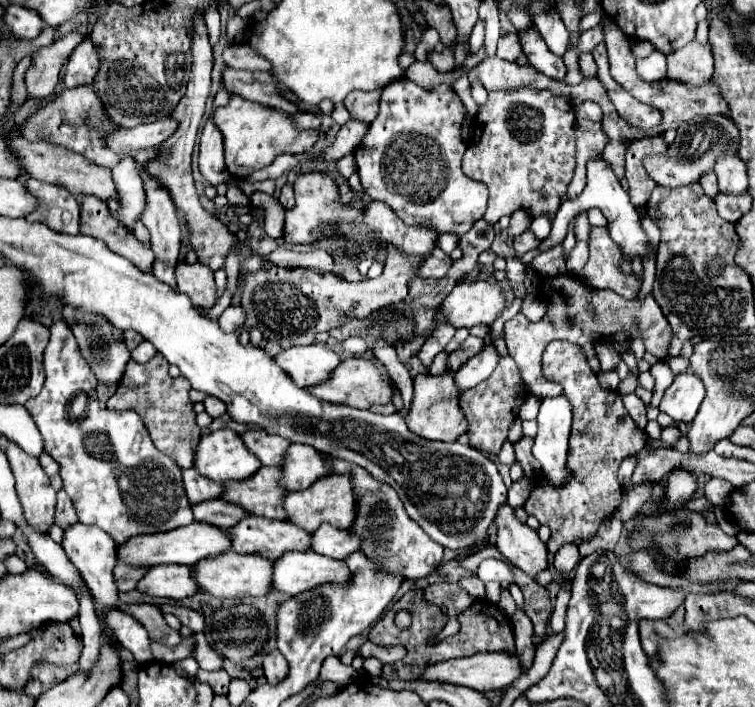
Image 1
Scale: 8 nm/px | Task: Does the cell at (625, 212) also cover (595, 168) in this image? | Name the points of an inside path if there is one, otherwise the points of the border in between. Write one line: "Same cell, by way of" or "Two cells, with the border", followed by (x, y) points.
Same cell, by way of (623, 210)

